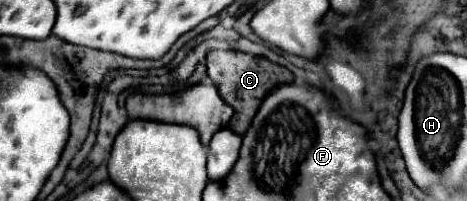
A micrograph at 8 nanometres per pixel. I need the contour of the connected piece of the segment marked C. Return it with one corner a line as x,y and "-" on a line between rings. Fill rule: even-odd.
209,51
209,55
207,55
207,73
213,79
213,83
217,85
219,95
223,97
223,101
227,101
235,109
235,115
233,115
229,127
237,135
245,135
245,131
249,129
253,117
257,115
263,99
275,87
295,81
295,77
289,69
285,69
281,65
275,65
269,59
251,57
251,55
239,53
239,51

